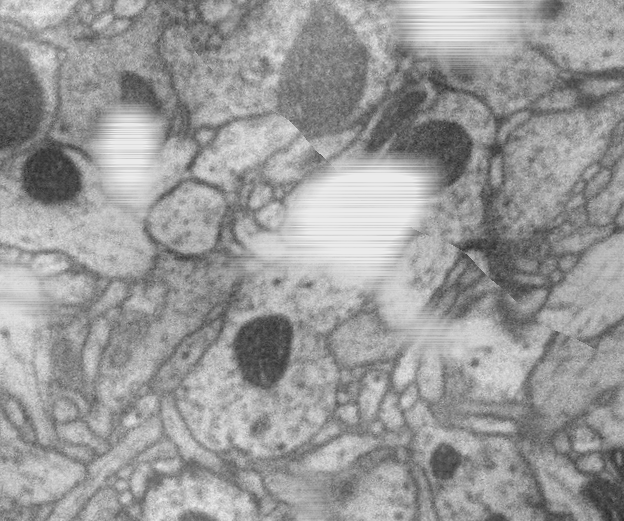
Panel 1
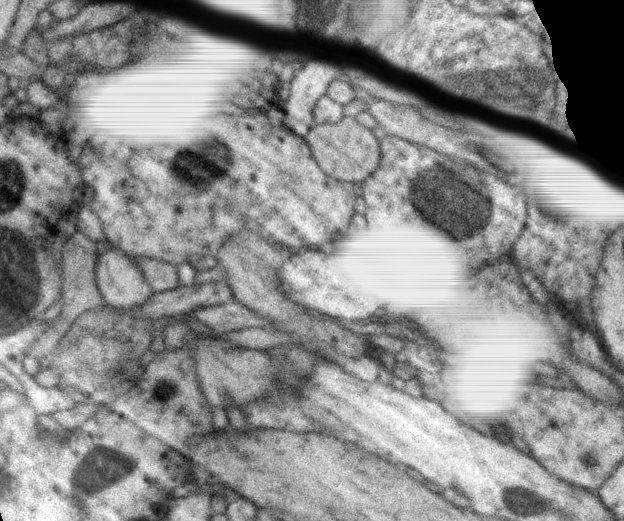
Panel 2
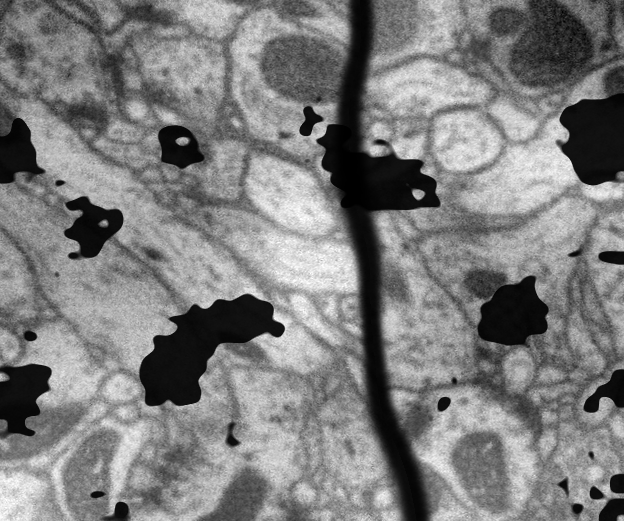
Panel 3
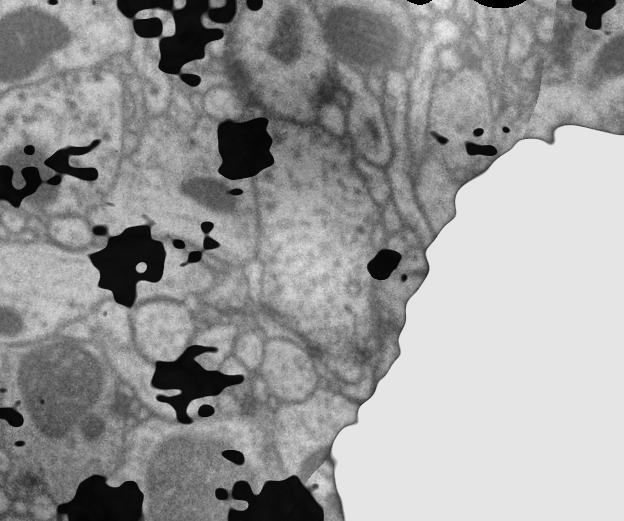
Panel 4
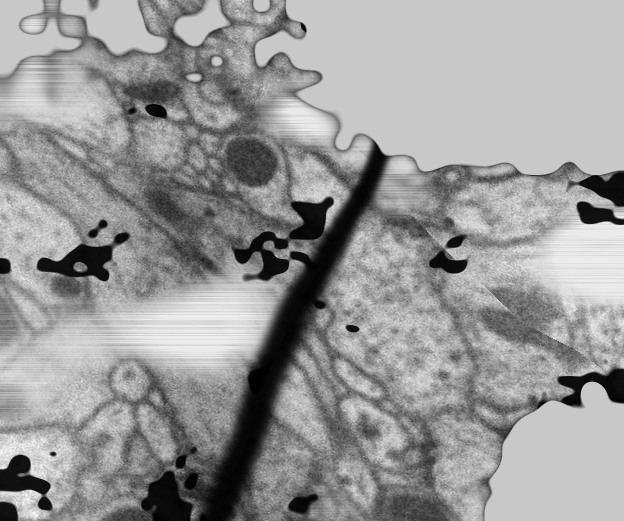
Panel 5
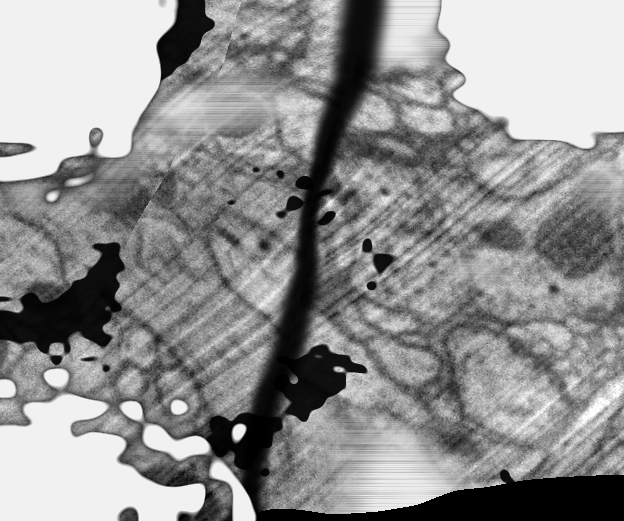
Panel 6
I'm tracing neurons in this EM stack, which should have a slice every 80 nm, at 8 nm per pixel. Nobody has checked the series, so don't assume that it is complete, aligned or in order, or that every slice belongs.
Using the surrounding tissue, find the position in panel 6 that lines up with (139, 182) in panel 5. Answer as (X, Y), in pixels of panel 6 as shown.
(108, 181)

